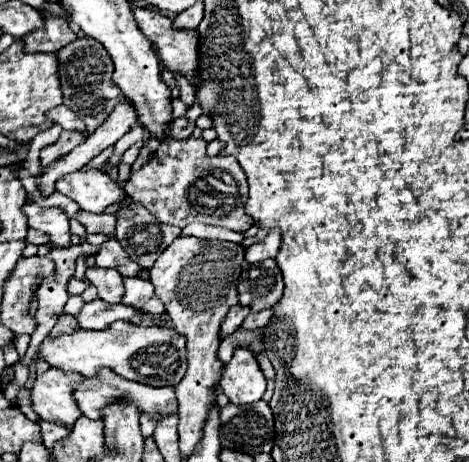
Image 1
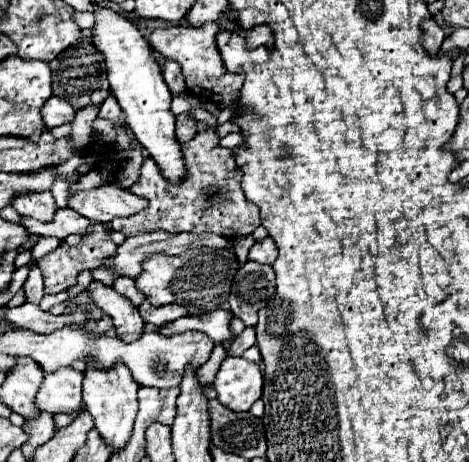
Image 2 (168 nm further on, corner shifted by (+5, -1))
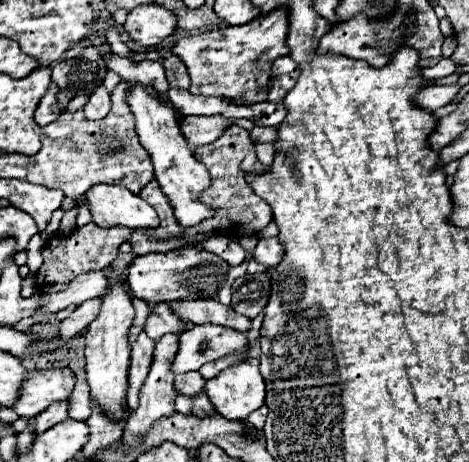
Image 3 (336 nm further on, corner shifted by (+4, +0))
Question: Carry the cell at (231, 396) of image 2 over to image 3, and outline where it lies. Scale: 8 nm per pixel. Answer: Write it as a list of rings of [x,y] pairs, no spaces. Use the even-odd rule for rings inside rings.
[[[246,359],[238,365],[232,365],[224,371],[220,371],[216,377],[212,377],[206,387],[204,387],[208,399],[212,401],[212,405],[216,407],[216,411],[226,417],[226,419],[232,419],[232,421],[238,421],[238,419],[246,419],[252,411],[256,411],[258,407],[262,407],[264,403],[264,379],[258,371],[258,359]]]

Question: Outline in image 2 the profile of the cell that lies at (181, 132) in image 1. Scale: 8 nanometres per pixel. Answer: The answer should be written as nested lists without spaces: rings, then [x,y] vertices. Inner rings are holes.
[[[185,112],[177,116],[177,140],[179,142],[189,142],[197,134],[197,122]]]

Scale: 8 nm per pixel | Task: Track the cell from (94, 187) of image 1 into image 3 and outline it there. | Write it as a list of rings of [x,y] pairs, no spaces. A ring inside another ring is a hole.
[[[94,185],[84,199],[94,223],[100,227],[158,227],[160,223],[152,205],[118,185]]]

